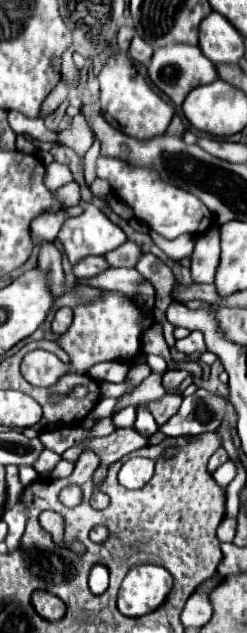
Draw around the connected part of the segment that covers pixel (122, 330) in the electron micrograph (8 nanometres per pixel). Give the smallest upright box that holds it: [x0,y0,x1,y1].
[57,292,140,374]

